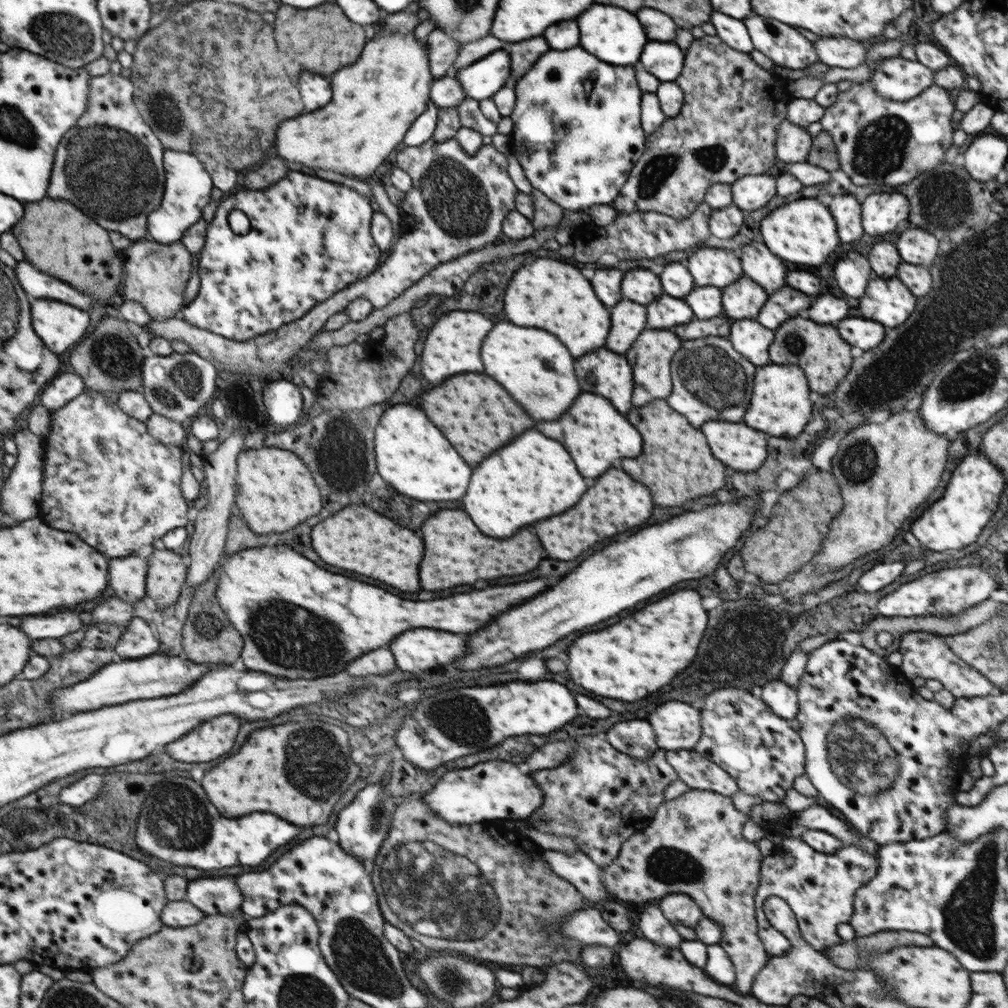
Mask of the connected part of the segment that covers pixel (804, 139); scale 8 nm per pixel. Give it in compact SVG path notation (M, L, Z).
M784 119L777 126L774 141L777 160L784 163L805 162L812 147L812 140L805 128Z

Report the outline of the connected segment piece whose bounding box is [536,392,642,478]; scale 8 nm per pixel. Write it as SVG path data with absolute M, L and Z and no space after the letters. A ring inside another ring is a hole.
M582 392L578 400L570 406L570 412L562 416L562 420L544 422L544 424L538 422L536 428L540 432L544 430L544 436L556 438L560 444L564 444L564 448L574 458L578 472L584 478L598 478L608 468L612 466L618 468L622 458L636 458L642 454L640 432L606 398L590 394L590 392Z

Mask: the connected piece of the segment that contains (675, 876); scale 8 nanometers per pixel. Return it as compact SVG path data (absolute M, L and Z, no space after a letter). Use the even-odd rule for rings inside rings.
M688 789L678 798L664 801L656 811L651 823L638 834L622 843L618 858L603 867L602 884L611 894L626 902L659 902L667 894L687 894L694 900L704 917L711 918L722 929L719 945L730 957L736 971L734 988L748 995L754 977L766 966L766 949L759 937L755 915L755 894L761 879L763 859L758 844L748 842L743 836L744 823L750 818L732 805L732 799L717 792Z

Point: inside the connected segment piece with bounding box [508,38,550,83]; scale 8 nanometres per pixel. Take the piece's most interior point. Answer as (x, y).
(524, 54)

